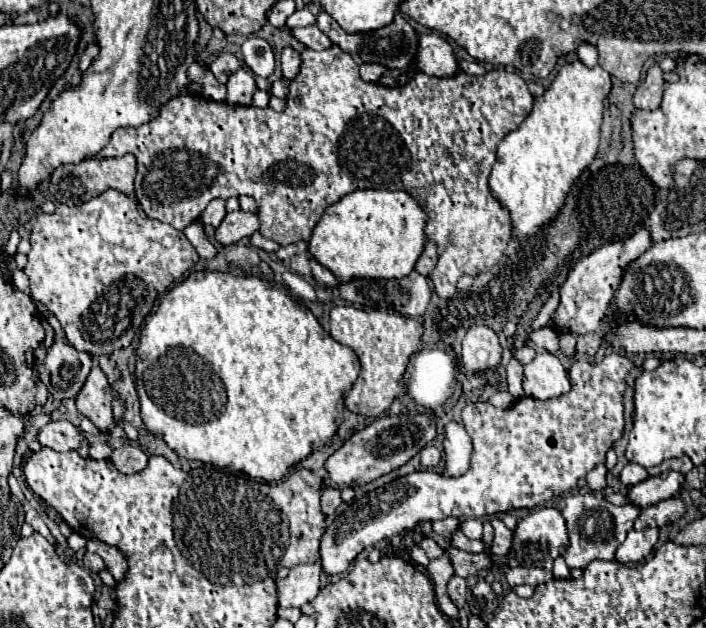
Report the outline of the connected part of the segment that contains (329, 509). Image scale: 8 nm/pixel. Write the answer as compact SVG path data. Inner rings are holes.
M326 489L326 491L322 491L322 513L324 513L326 517L332 515L340 503L342 503L340 491L336 491L336 489Z

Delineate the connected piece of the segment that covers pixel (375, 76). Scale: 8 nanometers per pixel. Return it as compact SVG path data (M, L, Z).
M364 63L360 65L360 77L364 81L370 81L370 83L376 83L388 69L382 67L382 65L376 65L376 63Z

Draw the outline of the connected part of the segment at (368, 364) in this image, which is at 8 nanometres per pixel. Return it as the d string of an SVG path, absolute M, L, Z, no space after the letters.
M332 307L330 311L330 335L350 347L358 359L360 359L360 377L356 381L356 385L352 385L352 389L346 395L346 407L356 413L356 415L366 415L366 417L380 417L382 413L388 411L390 403L398 397L404 395L406 387L402 381L402 375L406 371L406 365L410 361L412 353L416 353L422 347L422 325L420 321L412 319L412 317L404 317L400 313L382 313L382 311L362 311L362 309L354 309L354 307Z

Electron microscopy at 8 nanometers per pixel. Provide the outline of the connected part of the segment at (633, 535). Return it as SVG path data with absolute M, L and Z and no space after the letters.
M644 529L644 531L630 531L626 541L616 549L616 561L620 563L638 563L648 557L658 541L658 529Z

